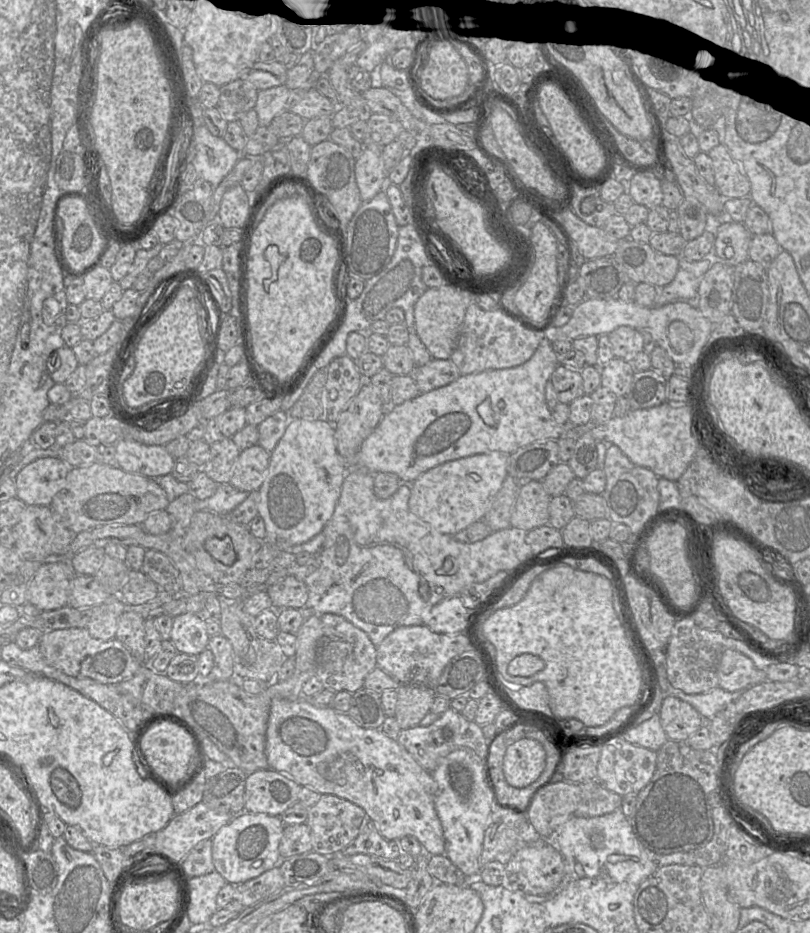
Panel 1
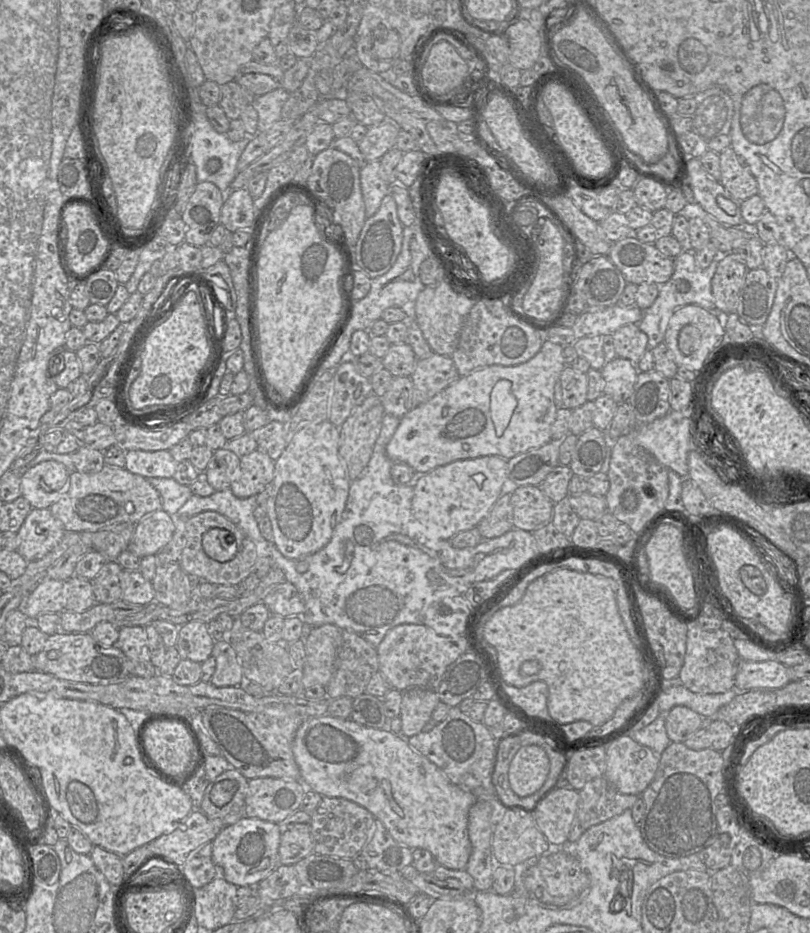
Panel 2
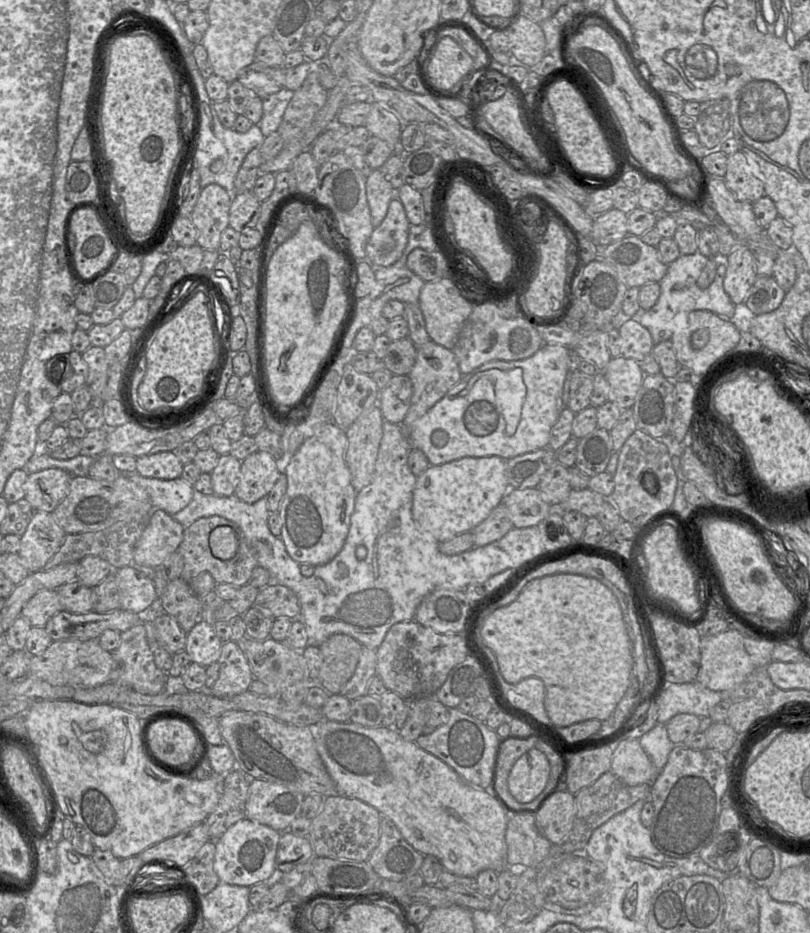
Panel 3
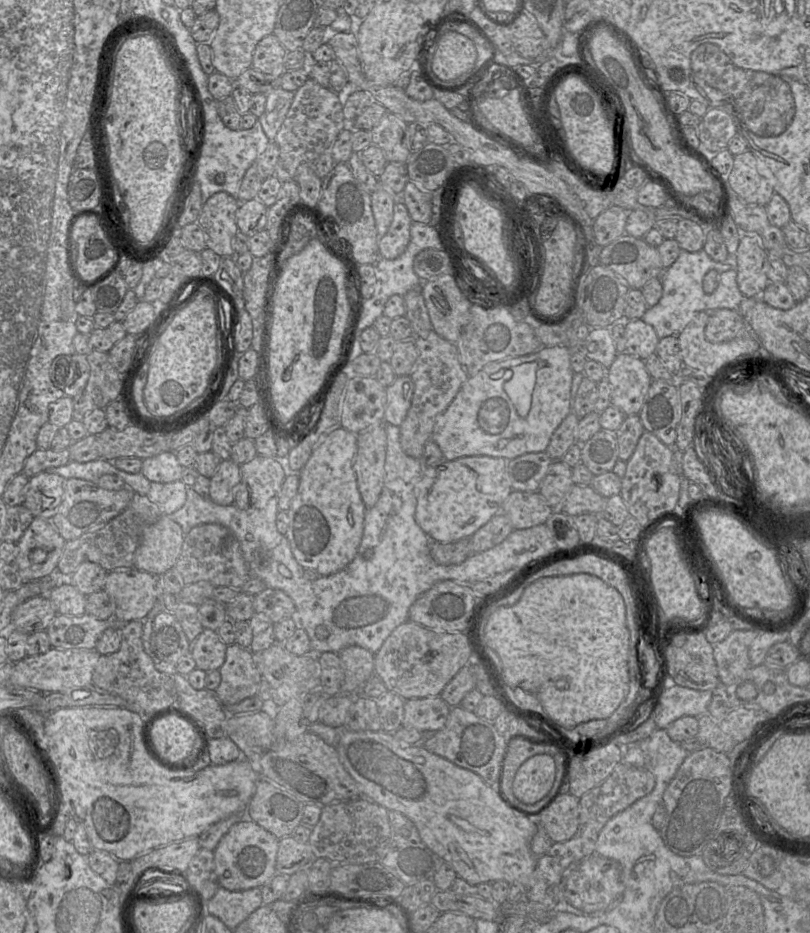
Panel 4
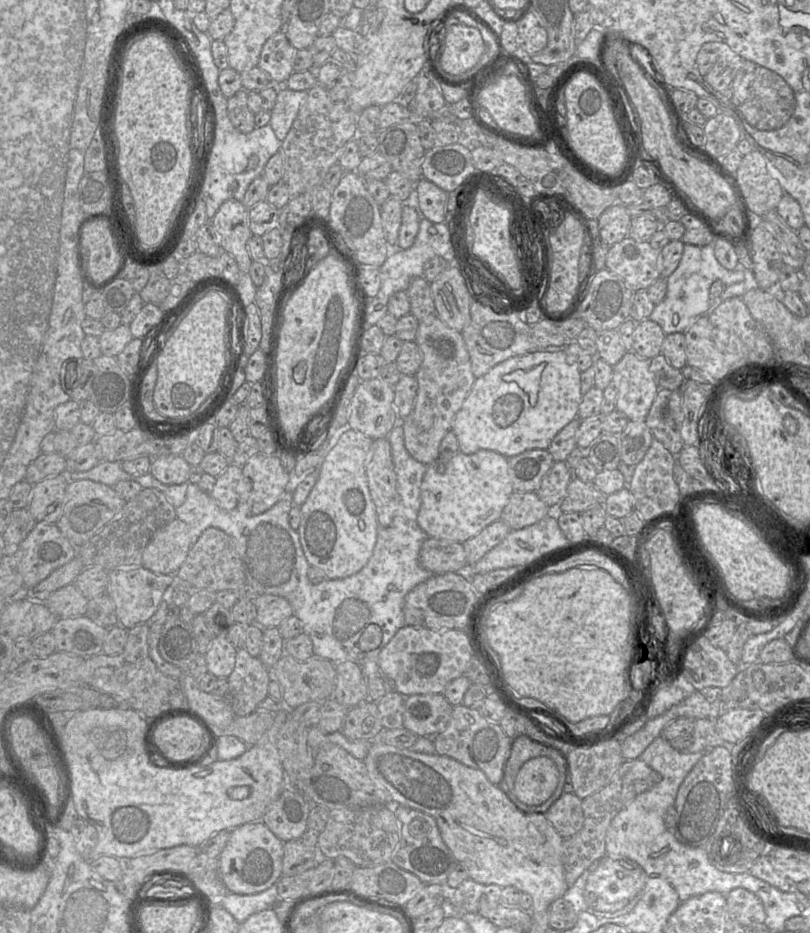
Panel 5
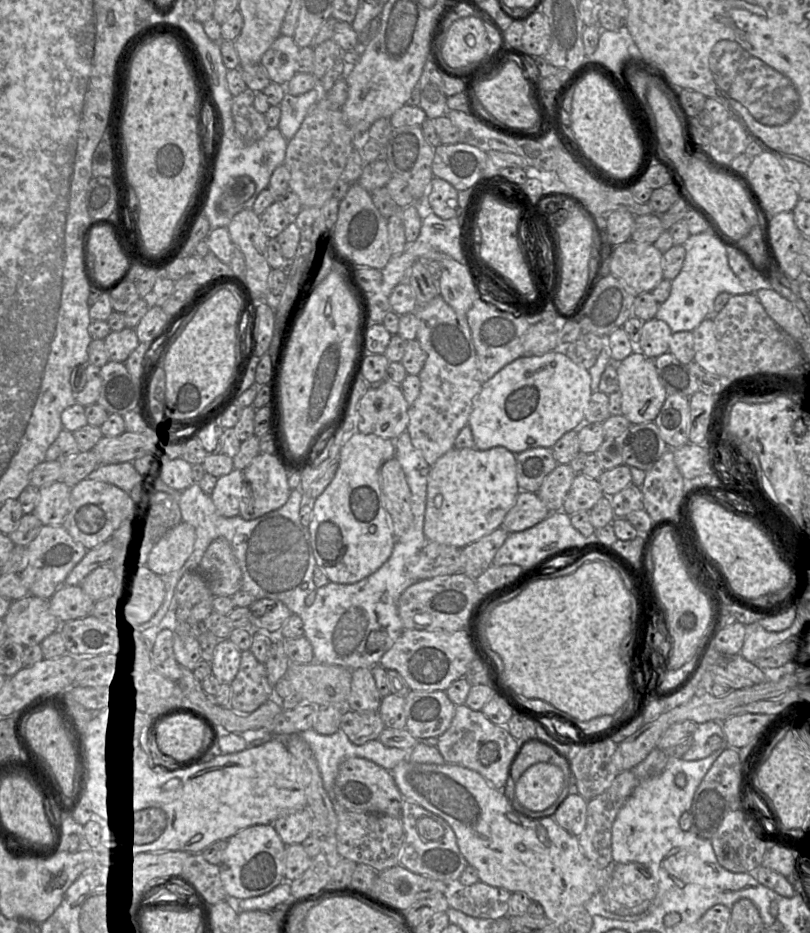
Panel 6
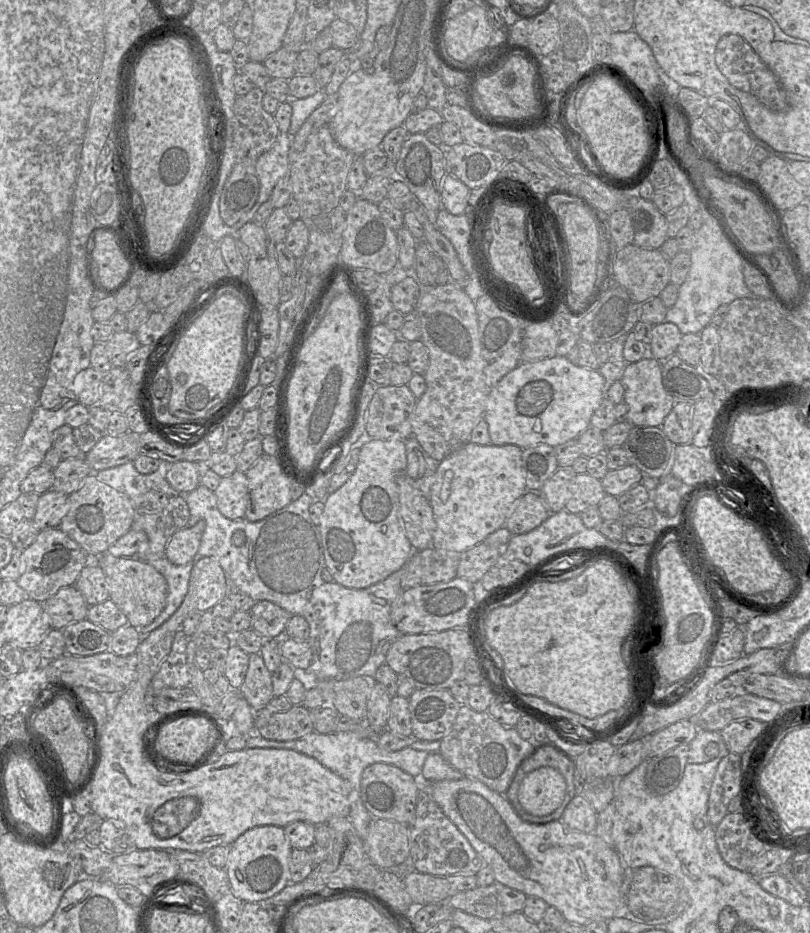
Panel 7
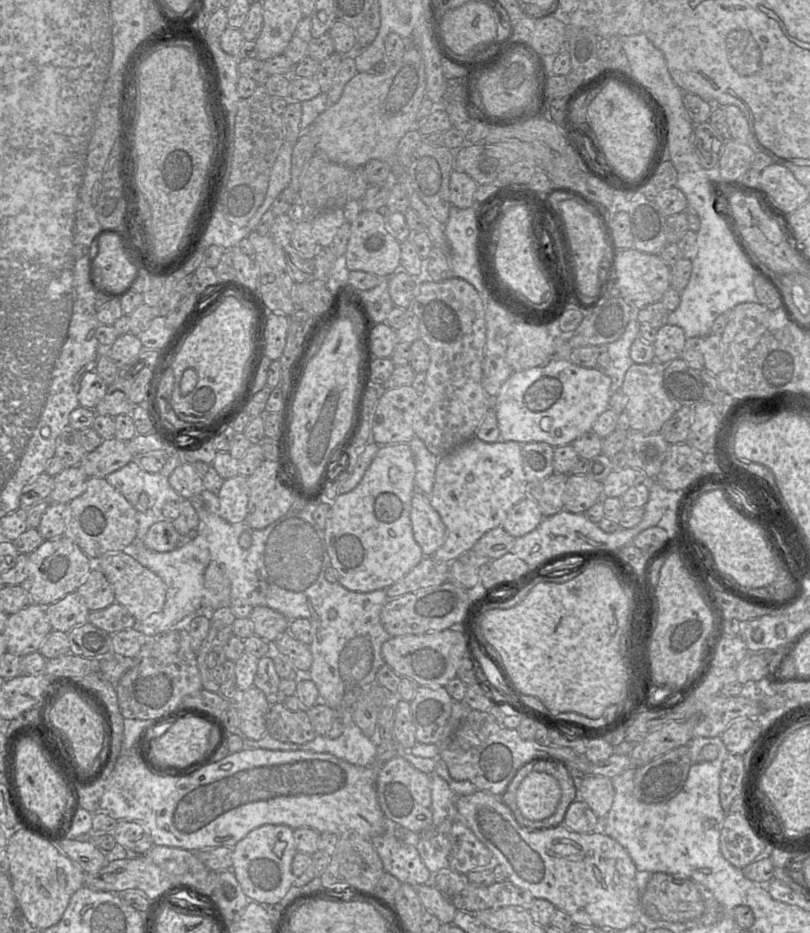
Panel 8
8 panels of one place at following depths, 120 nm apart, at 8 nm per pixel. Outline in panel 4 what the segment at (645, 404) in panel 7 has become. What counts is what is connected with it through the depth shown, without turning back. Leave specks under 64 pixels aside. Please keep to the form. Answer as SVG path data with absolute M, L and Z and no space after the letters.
M618 353L606 370L606 378L610 383L611 405L620 409L626 416L638 415L653 381L646 369L645 361L628 353Z

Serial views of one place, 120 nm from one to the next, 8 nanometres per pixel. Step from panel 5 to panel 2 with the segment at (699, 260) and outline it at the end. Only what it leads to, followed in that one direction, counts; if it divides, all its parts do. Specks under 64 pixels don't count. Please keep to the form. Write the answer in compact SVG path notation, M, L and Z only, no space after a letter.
M683 250L674 260L674 272L671 278L659 285L659 293L654 303L643 311L637 323L640 330L648 336L647 350L653 350L663 342L669 319L682 306L693 304L701 306L709 312L717 312L712 294L711 281L715 274L718 258L706 269L700 269L695 262L695 251Z

